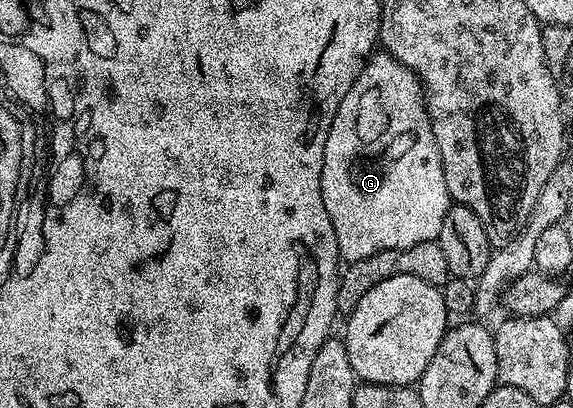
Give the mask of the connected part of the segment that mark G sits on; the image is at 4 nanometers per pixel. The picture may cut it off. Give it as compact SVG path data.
M375 52L367 58L366 66L356 76L352 88L348 88L348 96L344 96L328 128L322 161L322 195L343 263L364 260L364 256L385 250L412 248L412 244L432 242L438 237L452 199L448 184L444 184L444 168L432 136L426 95L418 77L390 54Z

